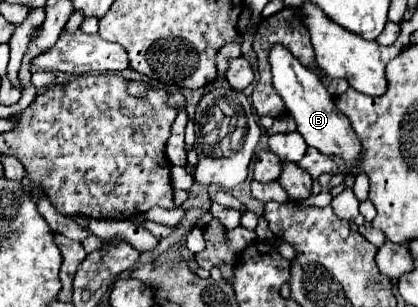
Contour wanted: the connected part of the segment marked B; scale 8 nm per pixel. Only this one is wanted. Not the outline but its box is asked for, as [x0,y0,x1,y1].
[269,47,363,171]

